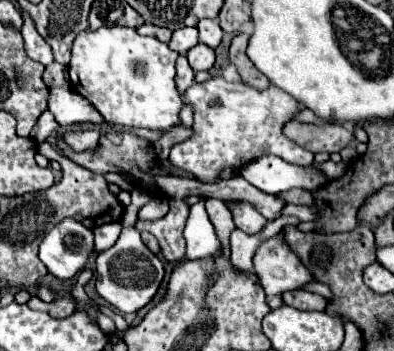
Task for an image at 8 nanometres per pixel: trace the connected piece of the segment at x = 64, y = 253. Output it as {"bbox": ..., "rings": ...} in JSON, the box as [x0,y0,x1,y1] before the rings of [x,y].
{"bbox":[39,220,93,280],"rings":[[[63,220],[41,242],[39,258],[47,272],[59,280],[73,278],[85,268],[93,252],[93,232],[77,220]]]}

